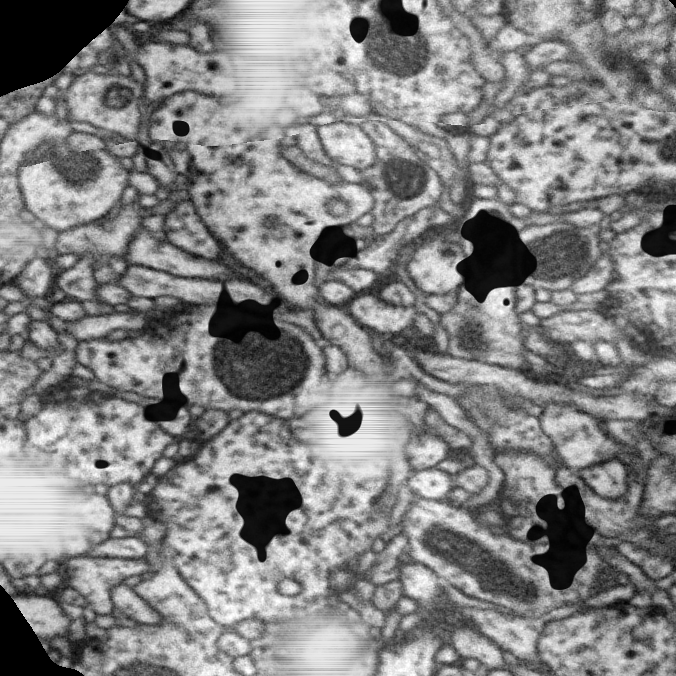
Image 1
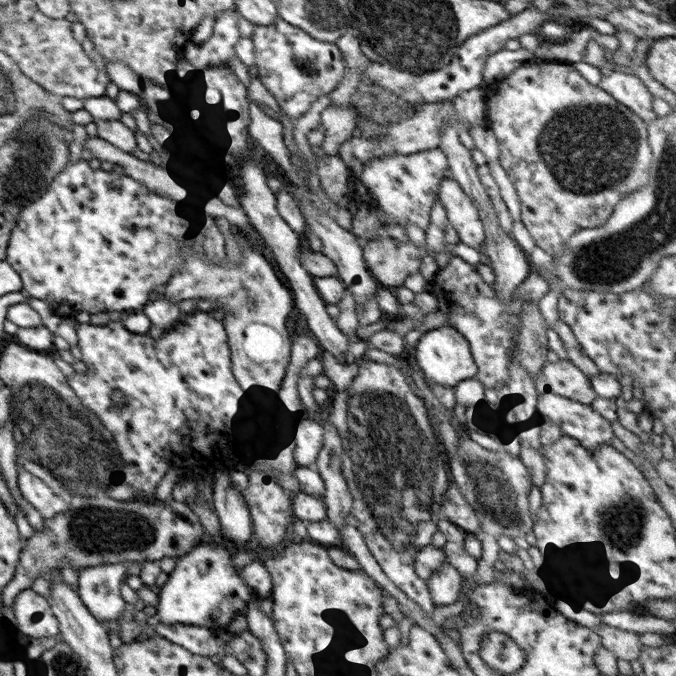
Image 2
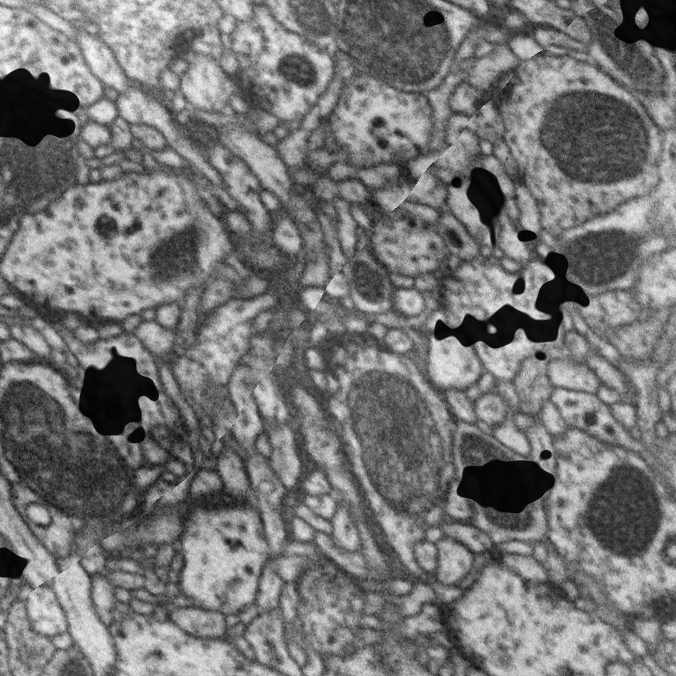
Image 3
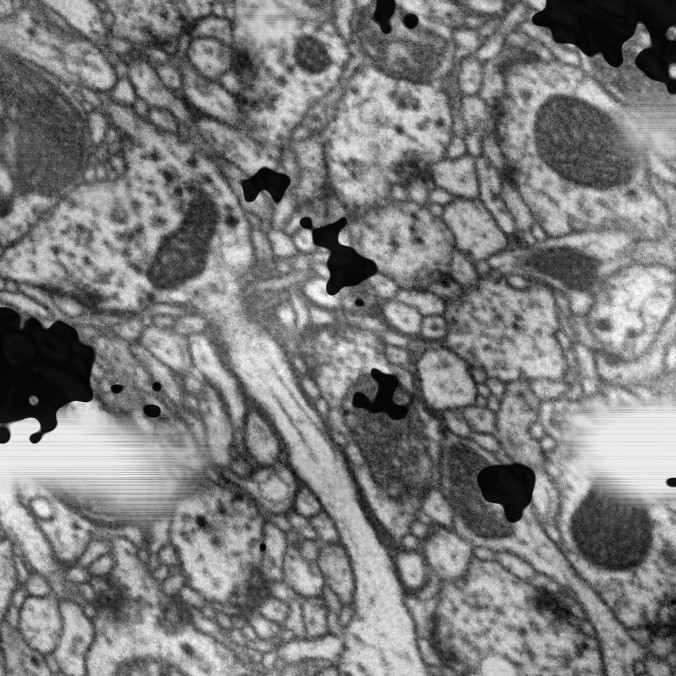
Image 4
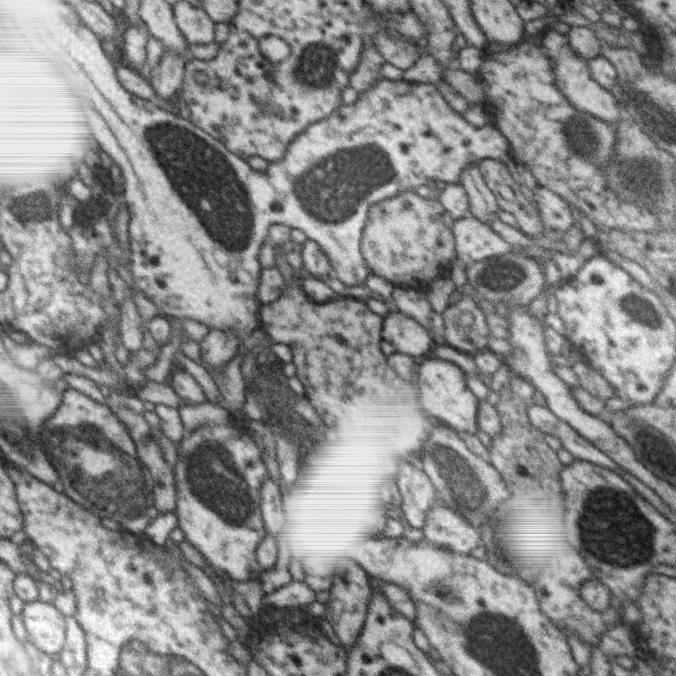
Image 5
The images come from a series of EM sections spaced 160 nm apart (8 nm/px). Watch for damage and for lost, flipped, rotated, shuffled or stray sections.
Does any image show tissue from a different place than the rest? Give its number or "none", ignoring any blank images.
none

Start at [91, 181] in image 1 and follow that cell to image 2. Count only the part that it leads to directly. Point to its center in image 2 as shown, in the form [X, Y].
[219, 50]

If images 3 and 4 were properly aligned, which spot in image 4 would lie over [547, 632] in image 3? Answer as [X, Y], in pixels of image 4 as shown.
[539, 641]

